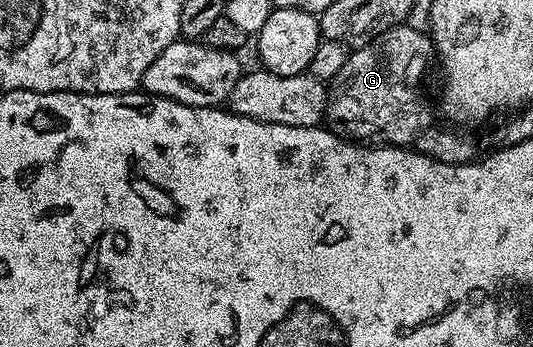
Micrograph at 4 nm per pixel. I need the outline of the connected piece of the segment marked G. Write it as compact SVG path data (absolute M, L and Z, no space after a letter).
M386 27L358 47L361 47L358 51L350 50L343 69L339 69L328 88L324 117L328 130L362 145L416 149L447 165L476 160L486 150L483 140L446 125L438 112L429 111L421 100L417 90L429 67L429 58L432 60L435 55L433 40L422 28Z

